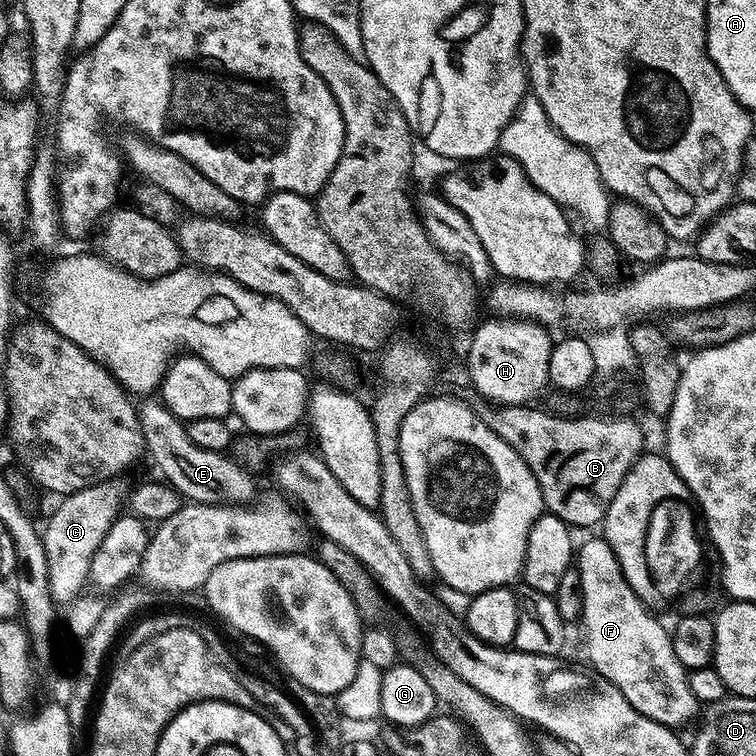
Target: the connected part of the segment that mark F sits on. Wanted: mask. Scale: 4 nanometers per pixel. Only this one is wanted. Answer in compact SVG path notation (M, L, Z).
M602 538L588 540L581 548L579 545L574 567L580 575L584 648L592 663L589 664L591 671L609 680L638 714L646 714L654 722L676 730L679 724L693 717L694 720L698 705L690 691L689 669L678 662L669 629L664 629L657 613L630 590L630 582L626 582L614 550Z

